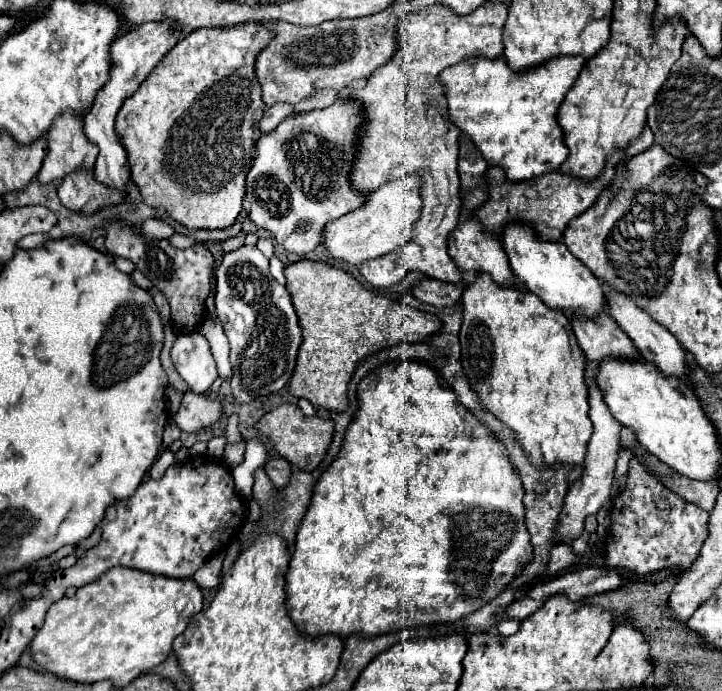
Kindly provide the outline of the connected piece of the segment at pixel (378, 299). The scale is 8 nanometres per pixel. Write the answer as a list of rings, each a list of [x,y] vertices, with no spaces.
[[[301,260],[285,268],[285,278],[303,328],[303,342],[289,392],[297,398],[307,398],[315,408],[331,412],[347,410],[347,386],[361,360],[403,342],[425,342],[443,328],[443,320],[437,314],[421,312],[375,294],[345,270],[329,264]]]

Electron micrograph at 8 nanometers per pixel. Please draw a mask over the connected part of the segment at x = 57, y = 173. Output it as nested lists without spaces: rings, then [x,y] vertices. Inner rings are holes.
[[[65,114],[65,118],[47,134],[47,156],[37,180],[43,186],[49,186],[49,182],[61,182],[69,172],[91,170],[97,152],[99,150],[89,144],[83,134],[83,120]]]

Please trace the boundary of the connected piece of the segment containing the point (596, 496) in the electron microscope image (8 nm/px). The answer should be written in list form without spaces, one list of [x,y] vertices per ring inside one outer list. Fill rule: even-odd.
[[[595,382],[587,384],[589,386],[589,416],[591,416],[591,422],[595,426],[595,432],[587,444],[587,454],[585,454],[585,460],[583,460],[583,466],[585,466],[585,472],[583,476],[571,486],[569,494],[565,496],[565,506],[563,506],[563,512],[559,516],[559,524],[557,524],[557,536],[559,538],[565,538],[567,540],[575,540],[577,536],[581,536],[583,532],[583,520],[585,516],[589,514],[597,514],[601,508],[605,508],[607,504],[611,504],[611,488],[613,488],[613,472],[615,472],[615,462],[617,462],[617,456],[621,452],[621,430],[623,430],[623,424],[617,422],[609,408],[605,406],[603,402],[603,396],[601,396],[601,390]]]

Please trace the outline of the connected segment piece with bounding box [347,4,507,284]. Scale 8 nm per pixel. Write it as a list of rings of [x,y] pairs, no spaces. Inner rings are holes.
[[[481,4],[473,14],[467,14],[467,16],[457,16],[453,12],[447,12],[443,6],[429,6],[421,12],[415,12],[415,14],[409,14],[401,20],[399,28],[397,28],[397,52],[393,54],[393,58],[389,58],[381,68],[377,68],[369,78],[367,78],[367,84],[361,88],[361,90],[355,90],[351,92],[347,98],[349,100],[355,100],[359,106],[361,106],[361,112],[363,112],[363,124],[359,126],[357,130],[357,146],[355,146],[355,160],[353,160],[353,166],[351,166],[351,172],[349,172],[349,184],[355,192],[359,194],[371,194],[375,192],[377,188],[381,188],[383,184],[387,182],[393,182],[393,180],[399,180],[403,174],[413,174],[419,178],[421,182],[421,200],[423,200],[423,208],[421,208],[421,216],[419,220],[415,222],[415,230],[413,230],[413,238],[403,244],[401,248],[397,248],[395,252],[399,254],[401,262],[403,262],[403,268],[405,270],[417,270],[417,272],[423,272],[425,276],[429,278],[435,278],[435,280],[443,280],[443,282],[461,282],[461,270],[457,270],[455,262],[451,260],[451,256],[447,254],[447,238],[449,234],[455,230],[455,226],[459,224],[459,216],[461,216],[461,198],[459,198],[459,186],[461,186],[461,180],[459,180],[459,174],[455,174],[455,168],[457,168],[457,152],[459,152],[459,130],[449,122],[449,118],[445,118],[445,92],[441,90],[441,86],[437,86],[437,74],[447,68],[447,66],[455,66],[463,60],[469,60],[469,58],[497,58],[503,50],[501,50],[501,28],[503,24],[507,22],[507,8],[505,6],[485,6]]]

